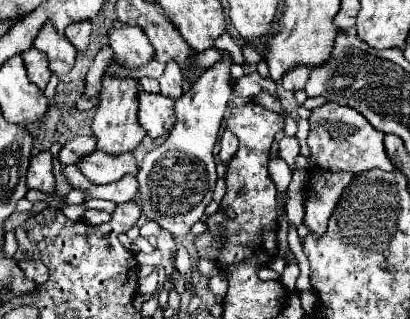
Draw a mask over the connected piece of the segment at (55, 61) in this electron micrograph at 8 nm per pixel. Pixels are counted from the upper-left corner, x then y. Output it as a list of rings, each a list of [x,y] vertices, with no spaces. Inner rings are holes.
[[[44,25],[38,31],[38,37],[34,37],[34,47],[48,55],[52,73],[64,75],[72,69],[76,49],[74,49],[74,45],[70,45],[70,41],[66,41],[64,35],[60,35],[54,29],[54,25]]]

